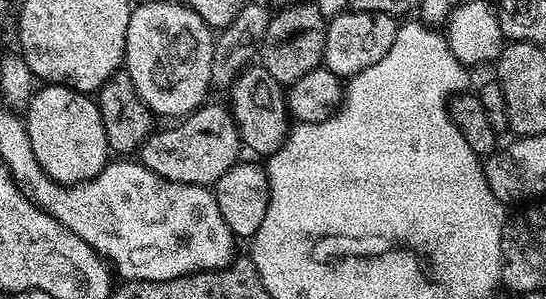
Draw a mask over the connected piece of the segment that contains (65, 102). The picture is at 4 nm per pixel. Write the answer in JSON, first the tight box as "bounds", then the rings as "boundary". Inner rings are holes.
{"bounds":[26,84,110,184],"boundary":[[[44,84],[33,91],[26,103],[26,123],[30,134],[30,146],[34,146],[34,158],[44,173],[59,184],[81,184],[93,180],[110,163],[110,149],[106,142],[106,130],[102,126],[99,103],[91,95],[76,92],[61,84]]]}

